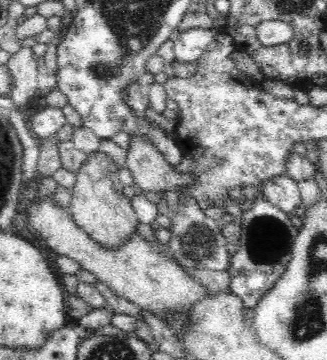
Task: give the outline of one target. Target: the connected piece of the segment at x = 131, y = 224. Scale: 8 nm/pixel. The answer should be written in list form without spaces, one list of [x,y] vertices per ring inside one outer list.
[[[100,150],[92,152],[76,172],[75,184],[70,192],[69,209],[74,222],[103,250],[120,250],[136,233],[135,226],[139,222],[131,200],[124,196],[118,174],[120,169],[108,154]]]

